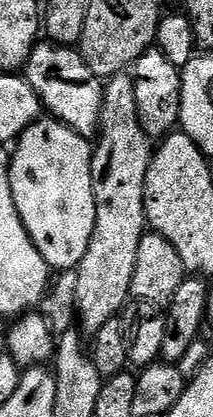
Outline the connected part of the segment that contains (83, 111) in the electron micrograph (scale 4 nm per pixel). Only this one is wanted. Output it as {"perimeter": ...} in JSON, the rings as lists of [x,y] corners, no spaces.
{"perimeter":[[[42,41],[30,52],[24,64],[24,78],[36,89],[43,108],[58,122],[72,128],[88,141],[97,136],[102,125],[103,80],[98,78],[84,61],[81,50],[59,47],[57,43]]]}

